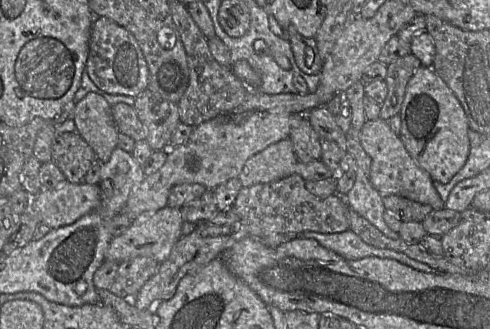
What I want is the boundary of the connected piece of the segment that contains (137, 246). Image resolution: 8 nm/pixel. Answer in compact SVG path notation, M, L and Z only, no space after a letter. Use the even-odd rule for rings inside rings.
M167 205L157 211L144 212L134 219L125 232L111 240L105 260L120 264L125 260L143 256L161 263L171 254L173 247L182 237L183 223L182 212L179 208Z

